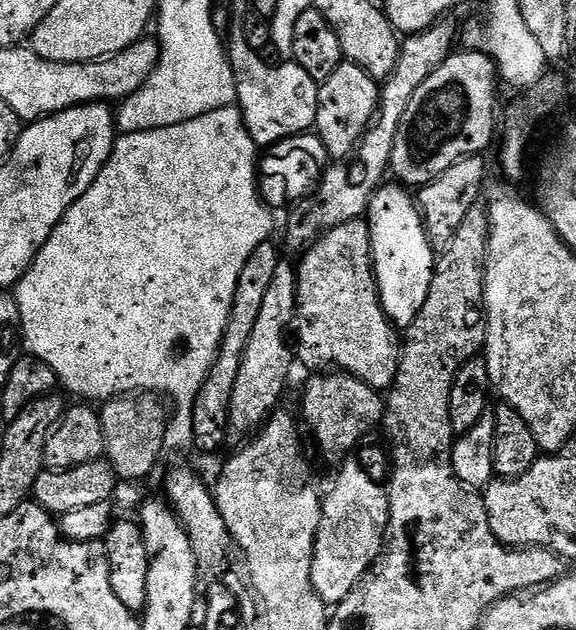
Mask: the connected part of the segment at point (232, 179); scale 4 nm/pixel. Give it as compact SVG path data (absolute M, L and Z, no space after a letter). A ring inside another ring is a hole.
M237 106L216 109L192 121L168 125L164 129L127 131L119 134L114 140L112 153L100 169L96 181L92 181L92 185L88 185L83 195L66 210L60 225L52 229L48 241L43 247L39 247L32 265L16 285L25 350L31 355L40 357L40 361L45 361L52 368L52 373L56 373L59 384L63 388L66 386L72 394L79 395L82 398L79 400L109 401L129 397L135 393L166 391L165 398L178 406L178 412L175 415L173 412L166 424L167 452L186 451L194 447L192 409L200 393L200 385L204 385L218 356L224 333L228 329L228 317L232 313L232 301L236 297L236 281L240 281L240 273L248 257L252 257L256 245L265 243L271 238L270 230L274 227L274 219L270 216L271 208L263 202L259 191L259 164L259 148L255 147ZM181 343L186 343L186 355L178 355L177 347Z

